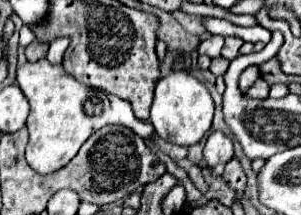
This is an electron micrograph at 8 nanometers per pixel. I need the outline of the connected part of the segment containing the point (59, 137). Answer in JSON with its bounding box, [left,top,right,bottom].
[17,59,155,175]

